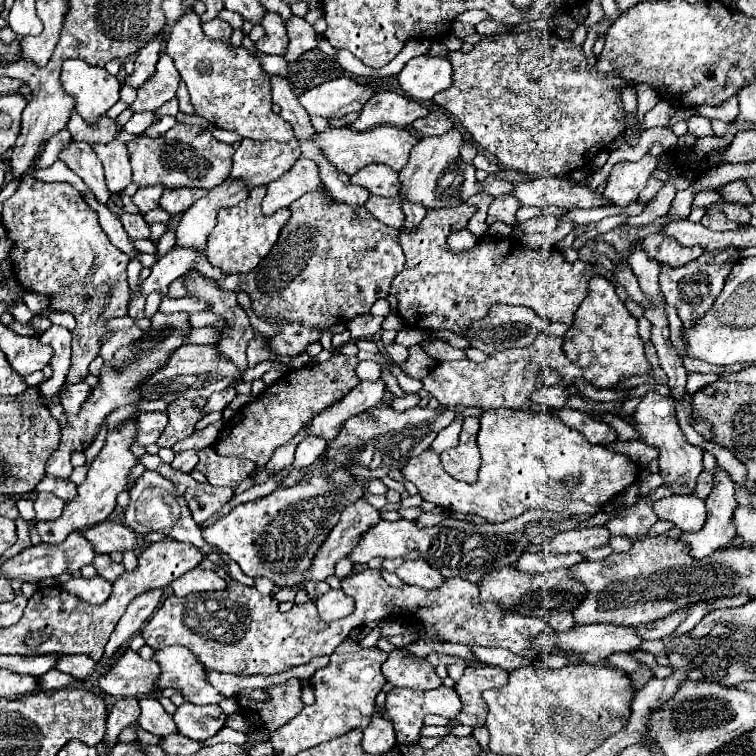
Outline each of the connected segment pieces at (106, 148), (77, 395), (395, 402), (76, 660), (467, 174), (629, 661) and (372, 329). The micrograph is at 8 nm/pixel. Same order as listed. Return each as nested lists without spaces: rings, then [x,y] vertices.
[[[113,140],[111,144],[95,144],[93,150],[103,162],[107,188],[113,194],[121,192],[131,182],[131,166],[129,166],[127,146],[119,140]]]
[[[85,382],[67,386],[61,390],[61,404],[65,408],[65,412],[79,412],[79,408],[83,406],[83,400],[87,400],[87,396],[91,396],[91,386]]]
[[[406,393],[405,397],[395,397],[391,402],[391,407],[395,410],[407,410],[418,405],[421,398],[417,393]]]
[[[69,654],[69,656],[59,656],[55,668],[61,670],[61,672],[67,672],[67,674],[79,678],[79,680],[85,680],[85,678],[89,678],[95,672],[97,662],[91,660],[89,656]]]
[[[451,128],[451,132],[445,132],[443,136],[423,136],[415,148],[411,150],[409,162],[407,166],[399,172],[399,180],[401,180],[401,192],[407,192],[407,198],[413,202],[421,202],[427,208],[443,208],[443,206],[459,206],[463,204],[469,196],[477,194],[481,188],[477,186],[477,178],[475,178],[475,166],[469,166],[461,160],[461,146],[463,146],[463,136],[457,128]]]
[[[619,652],[619,654],[611,654],[609,658],[607,658],[607,664],[609,666],[615,666],[615,668],[621,668],[621,670],[625,670],[625,672],[629,672],[629,674],[633,674],[641,664],[631,656],[631,654],[627,654],[627,652]]]
[[[363,314],[363,316],[355,316],[353,320],[349,320],[347,328],[349,328],[353,340],[361,340],[361,338],[369,338],[369,336],[377,334],[381,330],[383,320],[385,320],[385,316]]]

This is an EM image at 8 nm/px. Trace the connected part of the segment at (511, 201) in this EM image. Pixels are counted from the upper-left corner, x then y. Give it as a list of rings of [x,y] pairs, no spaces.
[[[503,194],[503,196],[497,196],[497,198],[491,200],[487,214],[493,216],[493,218],[497,218],[499,222],[505,222],[505,224],[515,226],[515,224],[517,224],[515,212],[517,212],[519,208],[521,208],[519,200],[515,200],[515,198],[509,196],[509,194]]]

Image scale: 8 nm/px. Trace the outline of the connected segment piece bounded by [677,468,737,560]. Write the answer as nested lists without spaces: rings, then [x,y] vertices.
[[[721,468],[715,474],[713,490],[707,496],[705,506],[707,506],[707,520],[705,520],[703,528],[693,534],[683,532],[677,538],[689,546],[689,552],[691,552],[691,556],[695,556],[695,560],[707,558],[713,552],[727,548],[729,542],[735,538],[735,528],[731,524],[731,516],[737,506],[735,482]]]

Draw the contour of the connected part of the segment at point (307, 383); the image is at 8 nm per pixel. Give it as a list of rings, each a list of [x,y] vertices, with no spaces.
[[[333,354],[327,362],[313,362],[283,374],[283,378],[279,378],[261,396],[239,408],[237,414],[227,420],[219,440],[213,446],[215,452],[219,452],[219,456],[249,458],[257,464],[257,468],[263,468],[263,464],[271,460],[275,448],[287,444],[287,440],[293,440],[307,424],[311,424],[311,416],[323,412],[323,408],[329,408],[359,384],[359,378],[355,376],[357,364],[357,356]]]

